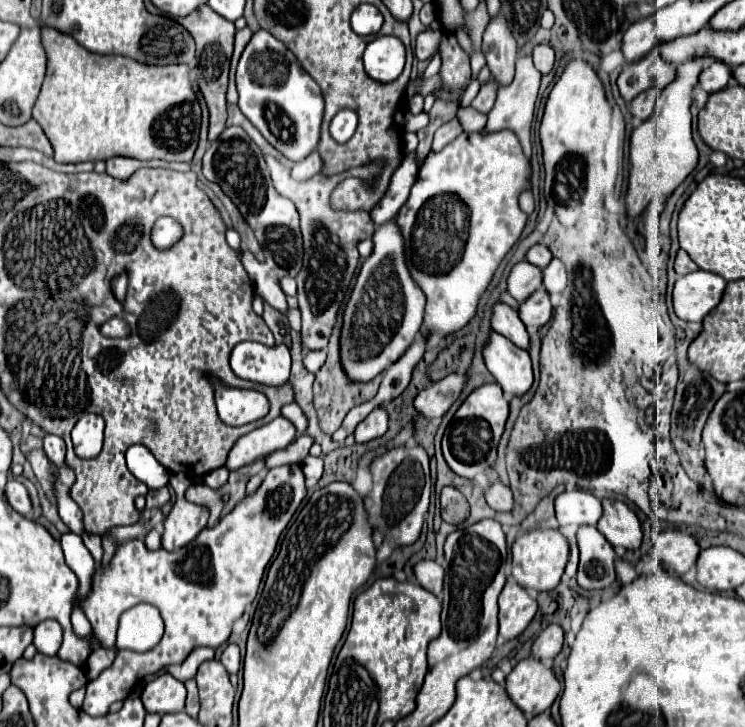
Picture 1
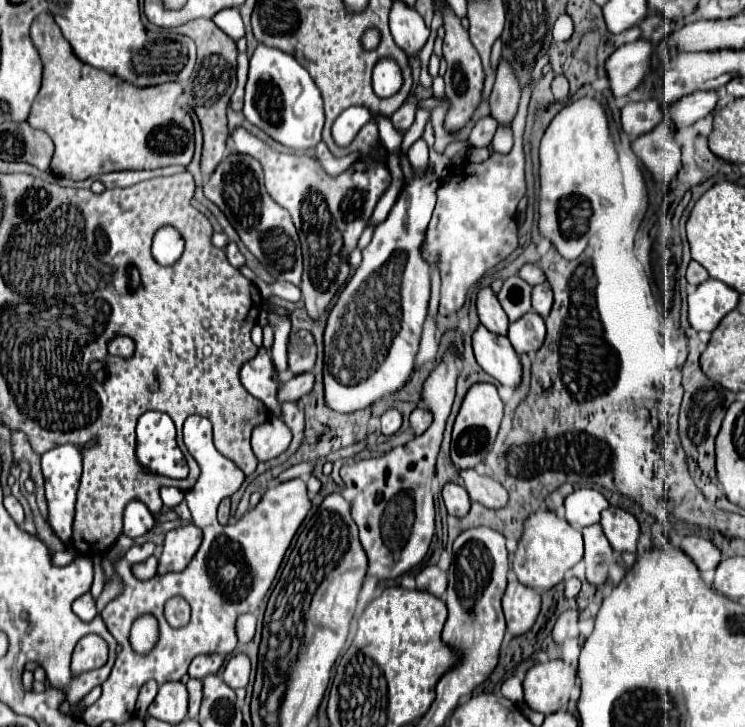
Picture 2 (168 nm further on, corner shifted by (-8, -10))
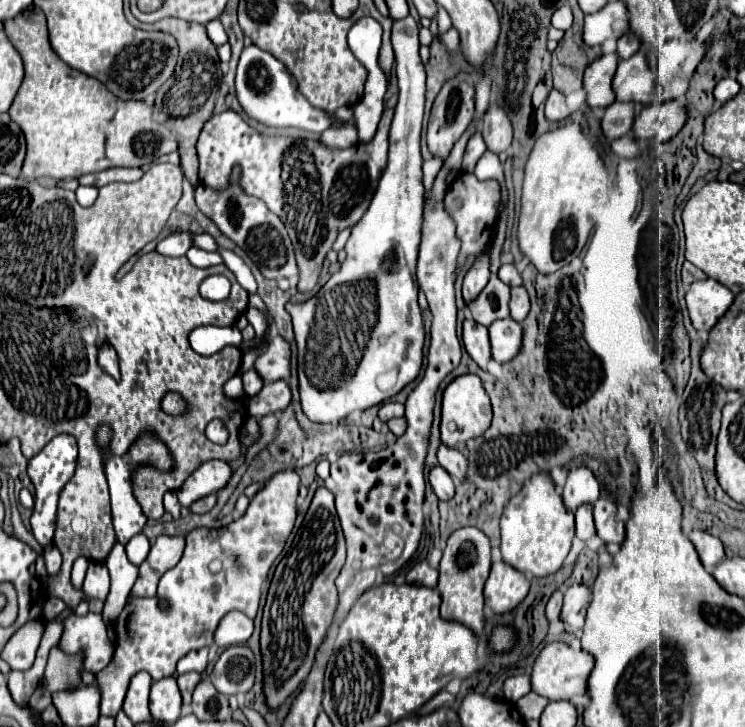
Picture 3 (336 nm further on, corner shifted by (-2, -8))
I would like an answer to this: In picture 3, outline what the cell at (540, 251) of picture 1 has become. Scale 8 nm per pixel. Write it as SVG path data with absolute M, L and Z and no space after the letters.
M502 264L498 270L498 278L508 286L520 286L520 274L512 264Z

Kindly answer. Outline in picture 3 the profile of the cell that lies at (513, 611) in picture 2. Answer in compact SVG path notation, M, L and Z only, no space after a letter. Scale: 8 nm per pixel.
M494 558L490 576L484 584L486 606L494 614L504 614L504 612L516 608L528 594L532 578L535 576L518 572L516 568L506 564L502 558L498 558L498 560Z

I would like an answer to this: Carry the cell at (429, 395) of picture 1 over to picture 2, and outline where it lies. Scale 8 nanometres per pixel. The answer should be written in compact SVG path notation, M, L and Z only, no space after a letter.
M418 406L412 414L410 414L410 426L416 434L424 434L424 430L432 424L432 412L426 410L424 406Z

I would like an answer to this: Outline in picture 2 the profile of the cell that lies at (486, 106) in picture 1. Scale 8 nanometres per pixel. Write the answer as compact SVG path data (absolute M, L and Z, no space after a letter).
M492 114L482 116L482 118L474 124L474 128L472 128L472 132L470 132L470 138L468 138L470 144L472 144L474 148L478 148L478 146L490 146L496 128L498 128L498 122L496 122L496 118L494 118Z

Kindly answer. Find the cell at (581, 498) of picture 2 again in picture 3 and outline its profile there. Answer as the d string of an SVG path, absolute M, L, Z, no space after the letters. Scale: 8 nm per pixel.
M574 466L568 470L568 480L566 480L562 498L570 512L574 512L584 502L594 504L598 496L600 496L600 484L590 468Z

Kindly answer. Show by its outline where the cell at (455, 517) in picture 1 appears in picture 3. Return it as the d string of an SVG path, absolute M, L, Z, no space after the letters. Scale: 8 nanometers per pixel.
M434 466L430 468L430 474L428 474L428 480L430 480L430 486L434 490L434 494L440 498L440 500L450 500L454 496L454 482L450 478L450 474L440 468L440 466Z

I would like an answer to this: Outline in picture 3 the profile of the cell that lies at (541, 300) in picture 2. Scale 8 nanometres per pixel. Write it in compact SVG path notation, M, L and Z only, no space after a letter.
M524 286L510 288L508 308L510 308L510 318L514 322L522 322L524 316L528 316L528 294L524 292Z

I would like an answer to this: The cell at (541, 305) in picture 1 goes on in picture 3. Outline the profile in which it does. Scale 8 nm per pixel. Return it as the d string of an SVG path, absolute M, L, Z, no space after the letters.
M496 320L488 326L490 332L490 346L492 346L492 360L508 362L520 350L520 324L514 320Z

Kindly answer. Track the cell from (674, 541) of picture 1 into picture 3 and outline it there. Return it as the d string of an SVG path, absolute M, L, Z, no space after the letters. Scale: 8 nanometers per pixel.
M692 530L688 534L688 538L696 546L704 568L712 574L714 568L716 568L716 564L724 558L724 546L722 546L722 542L718 538L714 538L714 536L710 536L704 530Z

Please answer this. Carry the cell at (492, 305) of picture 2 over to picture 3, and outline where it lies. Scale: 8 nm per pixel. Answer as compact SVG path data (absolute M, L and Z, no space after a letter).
M490 248L480 252L476 256L472 268L466 272L464 284L462 284L464 300L472 300L472 296L476 296L476 292L482 292L482 288L488 284L488 280L490 280L490 268L488 266L490 266Z

